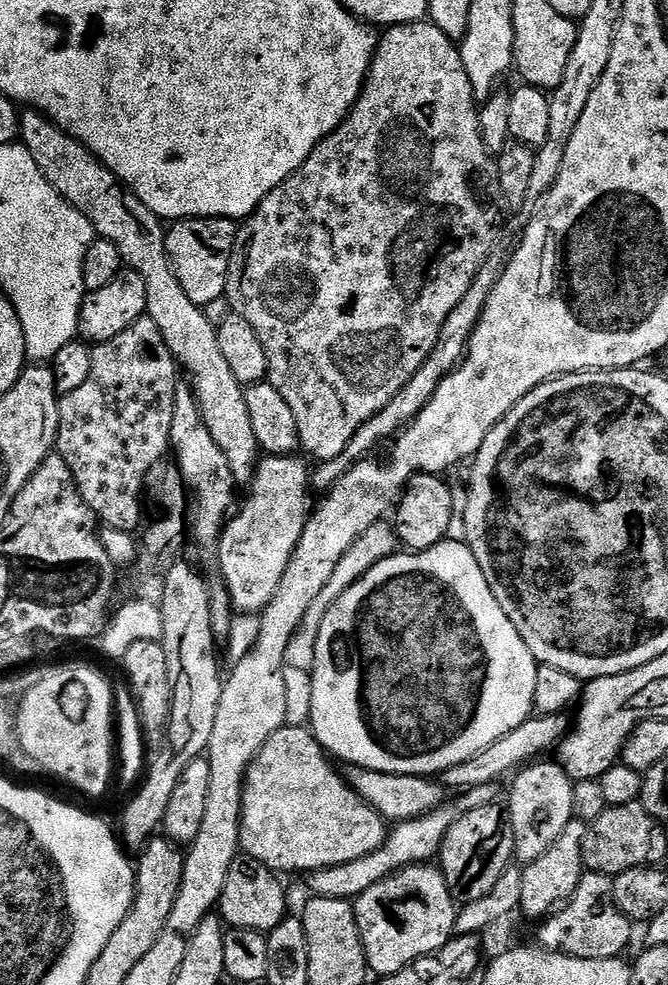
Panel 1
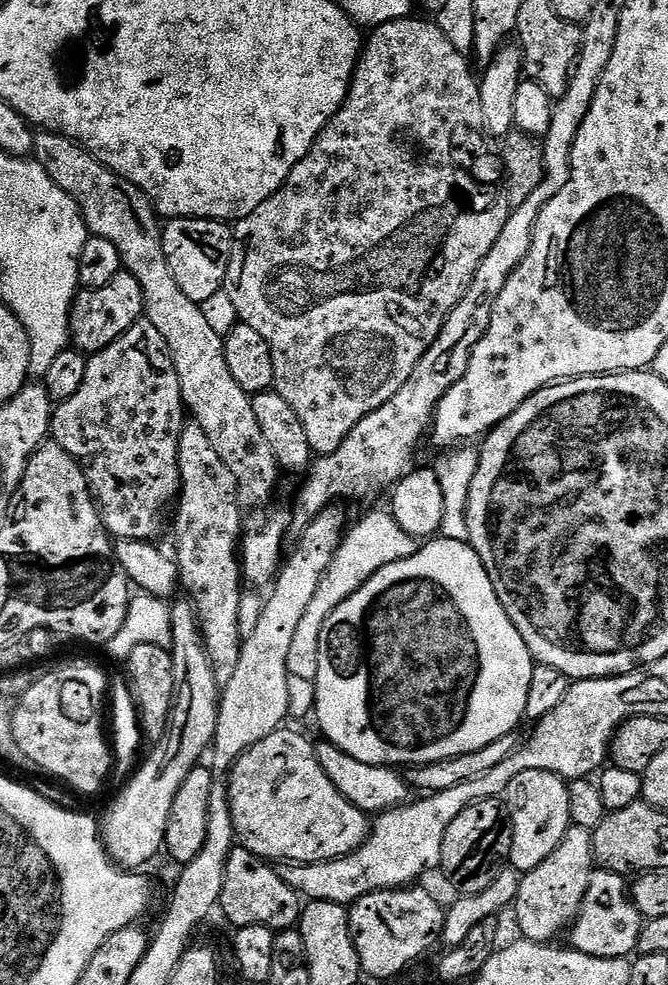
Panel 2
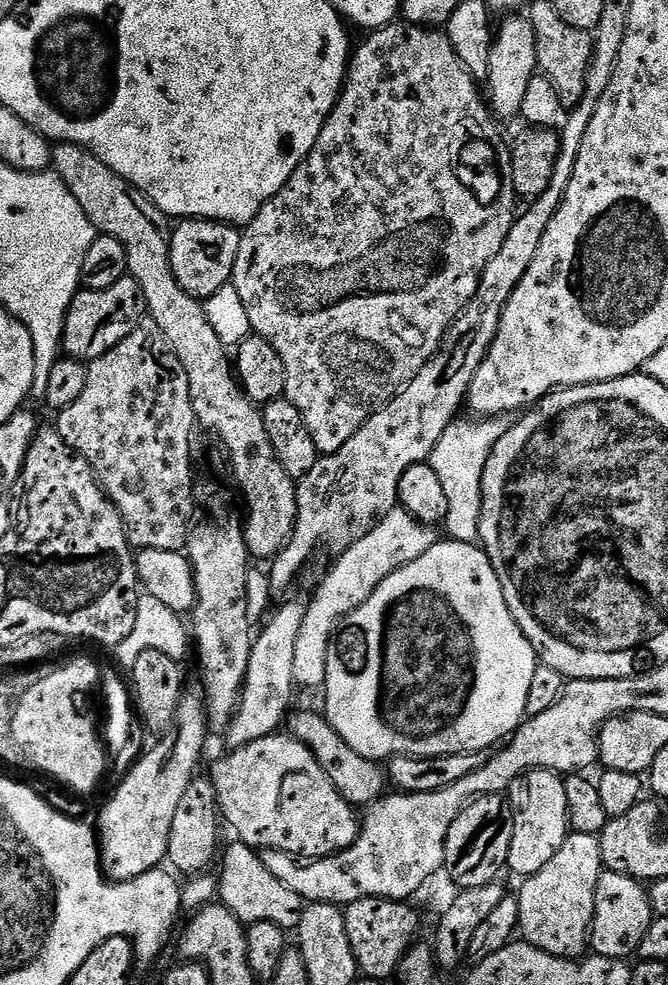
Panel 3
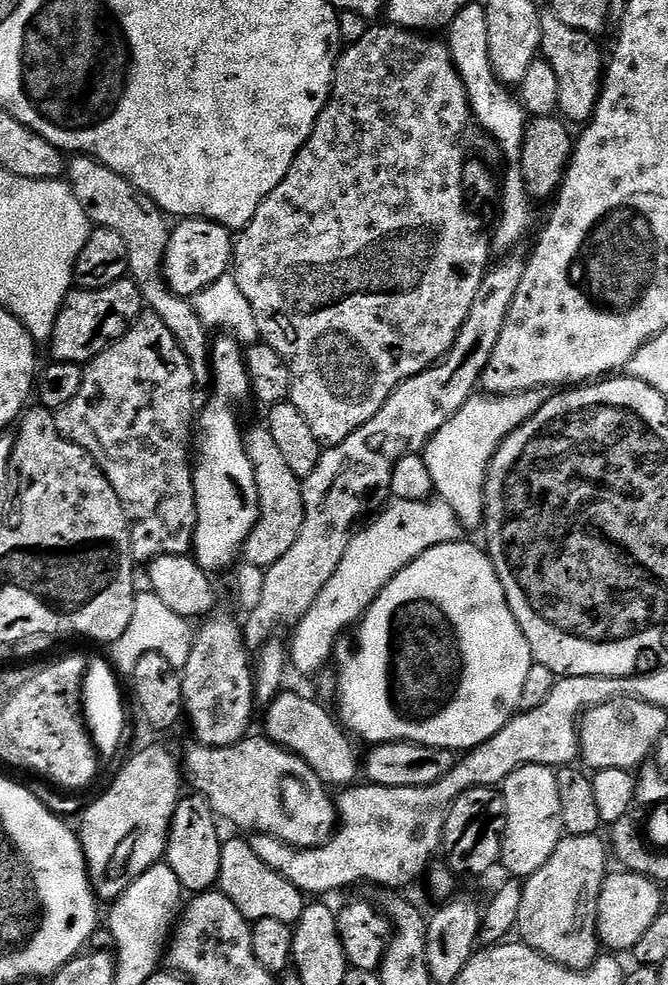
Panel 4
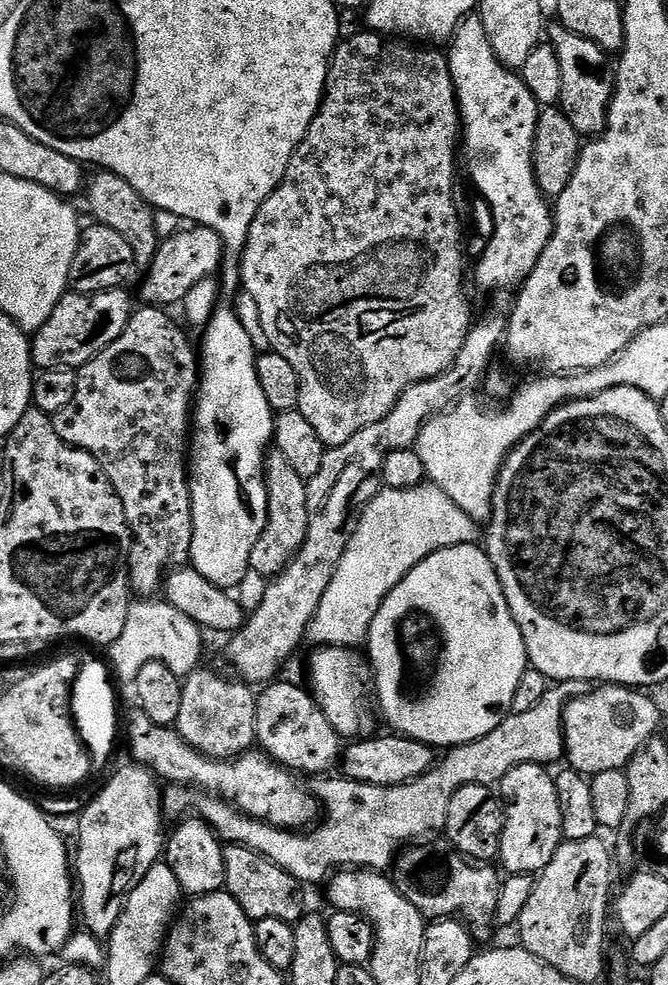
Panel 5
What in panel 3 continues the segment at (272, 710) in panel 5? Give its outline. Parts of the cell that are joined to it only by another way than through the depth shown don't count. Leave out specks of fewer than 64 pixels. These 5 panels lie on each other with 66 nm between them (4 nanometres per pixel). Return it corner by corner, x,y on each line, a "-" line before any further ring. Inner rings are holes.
319,711
294,712
287,717
287,731
314,754
314,758
320,763
322,770
326,770
330,782
334,782
338,794
342,794
347,804
367,806
385,795
384,787
388,788
390,781
379,763
362,758
362,754
350,750
350,746
346,746
346,742
342,742
342,738
332,731
327,719

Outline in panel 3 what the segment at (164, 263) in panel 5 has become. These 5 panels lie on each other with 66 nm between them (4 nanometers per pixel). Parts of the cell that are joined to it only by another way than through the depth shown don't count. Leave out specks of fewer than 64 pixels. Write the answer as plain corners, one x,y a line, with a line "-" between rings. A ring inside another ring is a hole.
184,218
173,232
170,232
168,253
170,266
178,286
186,290
198,301
210,299
218,290
229,287
234,270
234,262
238,258
240,232
233,225
218,220
201,220

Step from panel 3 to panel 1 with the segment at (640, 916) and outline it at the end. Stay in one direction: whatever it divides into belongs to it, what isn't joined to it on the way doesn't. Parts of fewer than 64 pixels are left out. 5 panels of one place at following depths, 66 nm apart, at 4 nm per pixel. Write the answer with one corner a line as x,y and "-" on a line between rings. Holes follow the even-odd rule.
585,871
572,899
539,925
539,947
583,960
615,960
623,957
624,947
632,940
633,921
614,902
613,877
603,872

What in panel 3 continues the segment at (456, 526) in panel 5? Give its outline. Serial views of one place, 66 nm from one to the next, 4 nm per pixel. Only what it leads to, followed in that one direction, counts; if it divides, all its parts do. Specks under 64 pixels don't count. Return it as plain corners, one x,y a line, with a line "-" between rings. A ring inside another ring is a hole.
393,510
383,513
361,535
353,539
345,552
335,558
336,565
324,576
324,581
316,588
312,600
307,601
306,618
302,618
302,628
298,630
298,642
294,642
294,666
292,679
304,688
323,689
326,672
326,650
332,627
362,602
394,570
417,560
426,550
438,542
437,529
415,520
409,512

